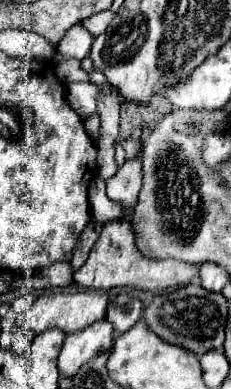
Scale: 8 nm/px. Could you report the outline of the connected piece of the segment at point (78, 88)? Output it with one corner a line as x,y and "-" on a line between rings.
68,84
68,102
70,106
82,116
88,118
96,112
96,96
98,92
116,92
110,84
104,86
96,86
96,84

